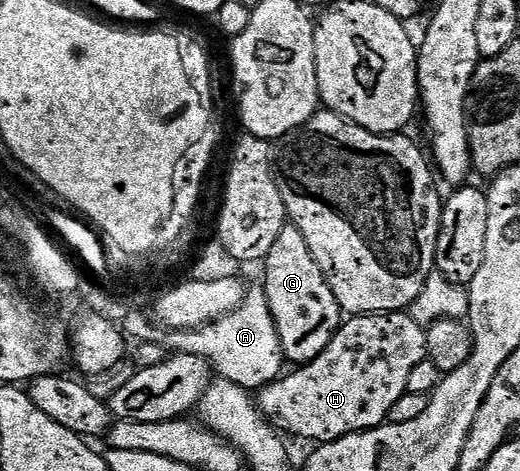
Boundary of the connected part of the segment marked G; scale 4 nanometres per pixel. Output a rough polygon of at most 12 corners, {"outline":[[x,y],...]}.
{"outline":[[295,224],[267,254],[267,299],[291,365],[339,332],[333,289]]}

